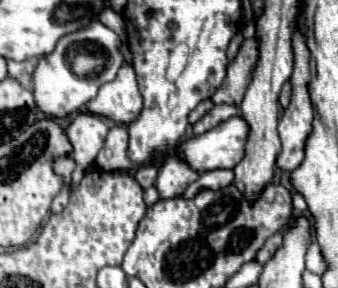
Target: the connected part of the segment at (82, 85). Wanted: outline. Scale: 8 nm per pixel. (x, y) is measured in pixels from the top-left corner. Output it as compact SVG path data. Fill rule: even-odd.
M90 23L86 31L64 35L50 55L44 55L34 71L34 97L38 107L50 117L66 117L92 101L100 85L112 81L122 67L118 35L102 23Z

